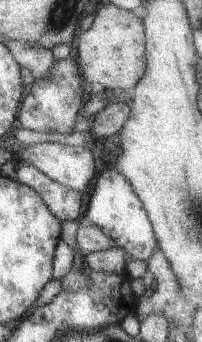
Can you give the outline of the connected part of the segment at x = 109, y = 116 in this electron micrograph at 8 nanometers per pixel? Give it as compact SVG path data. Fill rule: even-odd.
M109 103L109 105L96 113L93 127L90 129L94 137L101 141L116 138L122 129L124 121L130 117L131 103Z

